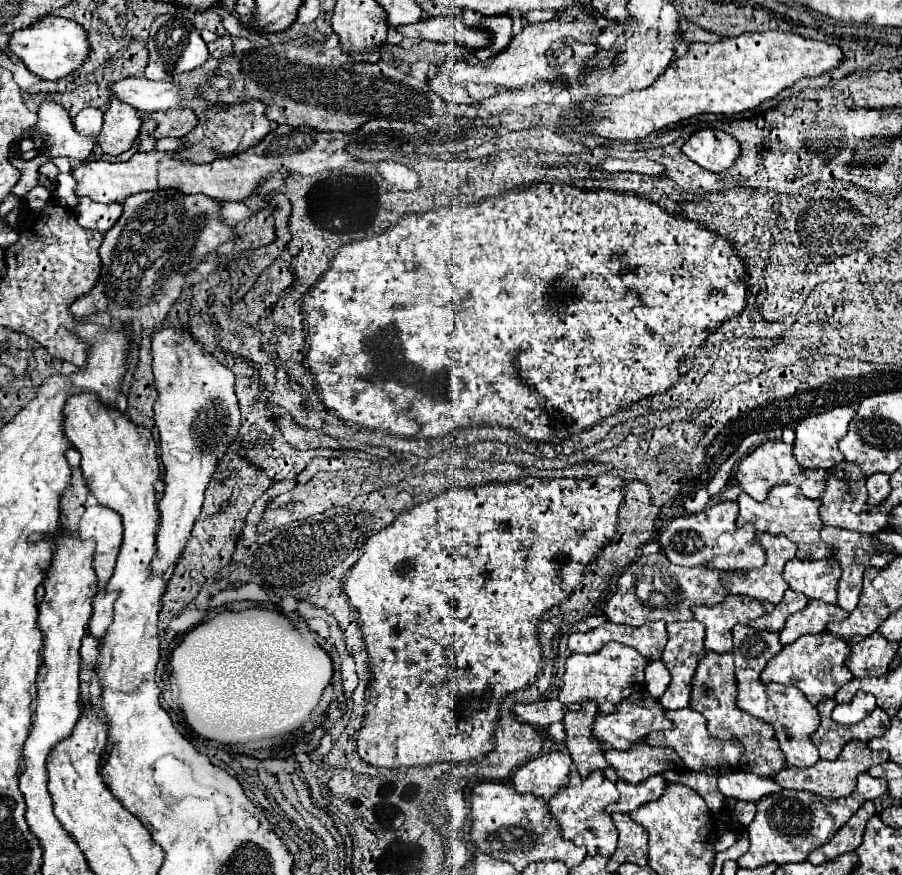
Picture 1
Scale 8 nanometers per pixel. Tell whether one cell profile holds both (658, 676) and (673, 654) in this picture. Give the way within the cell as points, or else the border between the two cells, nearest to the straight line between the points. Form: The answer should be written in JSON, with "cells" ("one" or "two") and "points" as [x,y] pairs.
{"cells":"two","points":[[659,699],[664,695],[666,688],[668,688],[672,681],[670,672],[668,672],[668,669],[660,660]]}

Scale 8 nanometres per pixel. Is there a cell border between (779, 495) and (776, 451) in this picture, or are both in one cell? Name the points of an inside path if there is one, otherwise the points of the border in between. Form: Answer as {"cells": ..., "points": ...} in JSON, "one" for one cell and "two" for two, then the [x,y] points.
{"cells":"two","points":[[752,497],[754,500],[758,500],[758,502],[763,502],[767,498],[768,492],[774,486],[793,484],[798,486],[802,494],[807,498]]}

